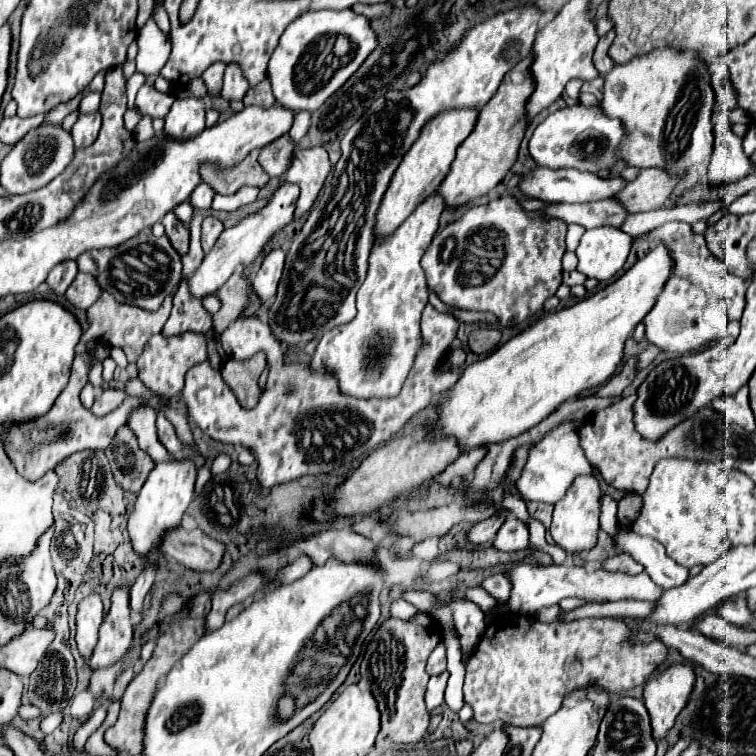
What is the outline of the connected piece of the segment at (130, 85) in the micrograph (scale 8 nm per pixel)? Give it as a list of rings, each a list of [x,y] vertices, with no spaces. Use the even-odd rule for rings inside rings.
[[[136,72],[128,82],[126,82],[126,94],[128,94],[128,108],[134,108],[134,98],[136,98],[136,92],[140,90],[140,86],[144,84],[144,76],[140,72]]]

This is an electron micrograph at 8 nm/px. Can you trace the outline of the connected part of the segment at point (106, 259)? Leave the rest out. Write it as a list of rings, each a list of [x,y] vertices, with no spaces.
[[[138,234],[112,250],[88,250],[76,262],[80,272],[94,274],[102,290],[110,292],[118,302],[144,310],[158,310],[160,300],[166,296],[166,292],[160,294],[160,290],[174,290],[182,276],[182,256],[176,254],[166,236],[156,238],[152,234]]]

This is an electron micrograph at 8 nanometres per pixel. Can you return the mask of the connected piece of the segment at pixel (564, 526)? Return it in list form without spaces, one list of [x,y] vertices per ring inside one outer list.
[[[584,474],[584,476],[578,476],[568,488],[568,494],[560,502],[556,502],[550,534],[554,542],[560,548],[564,548],[568,554],[594,548],[596,534],[600,528],[600,520],[596,518],[596,514],[600,514],[600,494],[604,494],[600,478],[596,474]]]

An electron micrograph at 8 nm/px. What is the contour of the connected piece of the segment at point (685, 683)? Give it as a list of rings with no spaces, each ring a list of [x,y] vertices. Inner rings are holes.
[[[688,664],[670,666],[654,674],[644,688],[644,704],[652,718],[654,740],[664,740],[694,688],[694,670]]]

